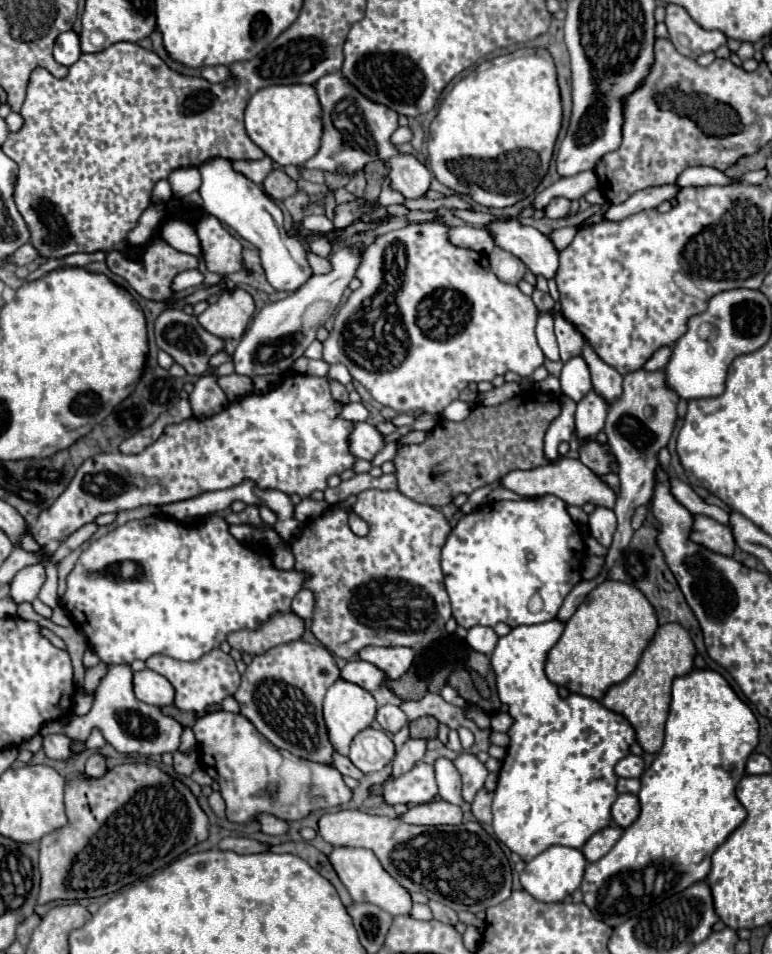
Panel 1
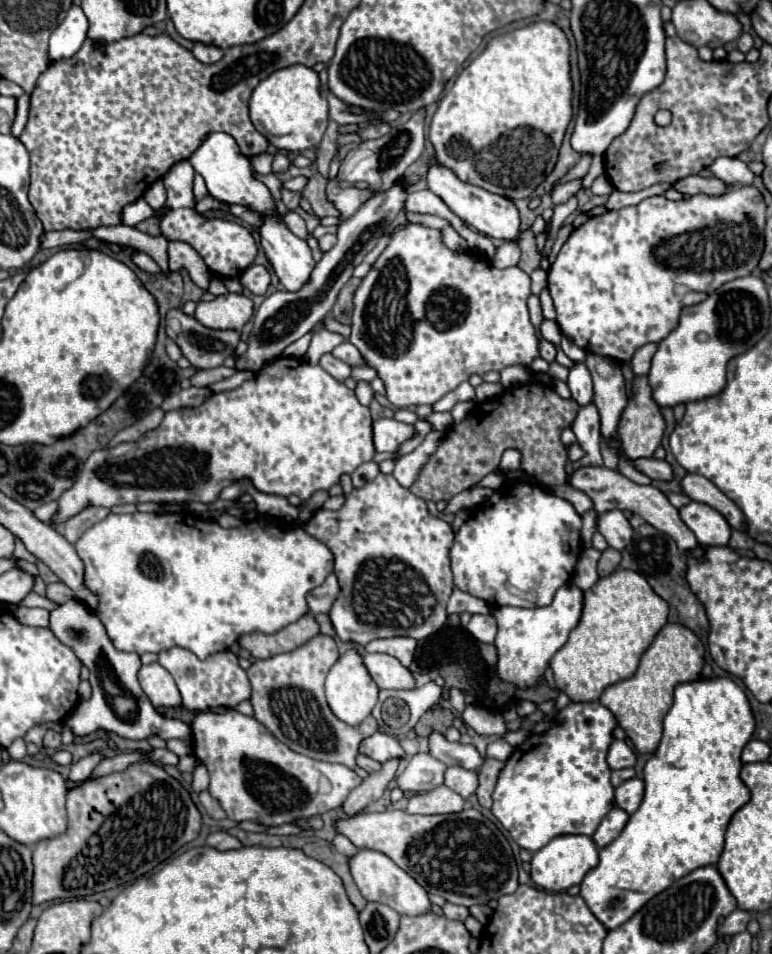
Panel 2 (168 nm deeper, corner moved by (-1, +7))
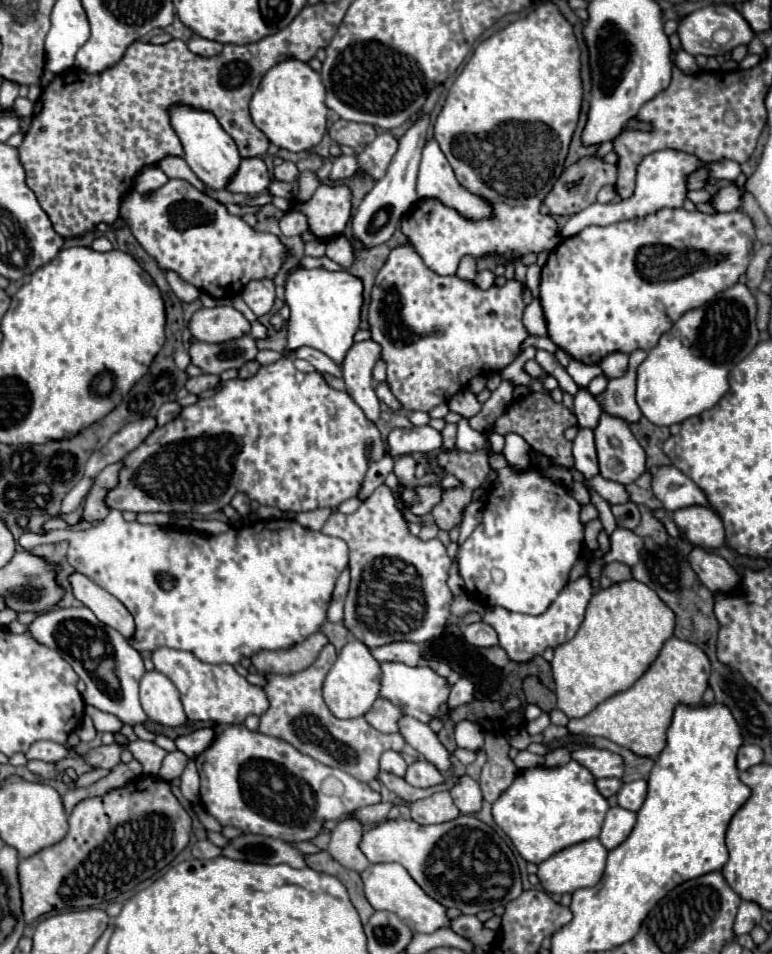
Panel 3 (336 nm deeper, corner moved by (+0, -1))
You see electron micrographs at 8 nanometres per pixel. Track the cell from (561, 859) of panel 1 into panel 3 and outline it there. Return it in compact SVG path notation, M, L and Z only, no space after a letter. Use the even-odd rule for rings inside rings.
M589 839L577 845L571 845L559 853L555 853L553 857L545 859L539 865L539 879L545 891L549 893L573 893L581 887L595 887L601 881L601 875L605 871L605 859L607 859L607 849L601 845L599 839Z

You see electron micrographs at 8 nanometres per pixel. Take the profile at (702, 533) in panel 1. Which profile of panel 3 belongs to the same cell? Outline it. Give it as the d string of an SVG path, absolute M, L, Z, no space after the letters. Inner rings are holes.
M705 505L677 509L673 511L671 519L681 531L681 537L695 547L717 549L725 543L725 531L719 515Z

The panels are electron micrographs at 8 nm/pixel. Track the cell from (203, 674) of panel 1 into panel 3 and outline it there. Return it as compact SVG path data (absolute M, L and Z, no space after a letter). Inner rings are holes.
M159 647L153 651L153 665L159 673L167 675L181 693L189 721L211 721L215 725L239 725L247 715L263 715L269 709L267 695L261 687L251 685L241 677L233 665L211 665L199 661L189 651Z

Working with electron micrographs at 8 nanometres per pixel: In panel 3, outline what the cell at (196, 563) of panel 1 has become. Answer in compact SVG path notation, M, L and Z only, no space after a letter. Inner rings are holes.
M111 509L99 525L87 531L57 531L53 539L51 531L47 535L27 531L19 537L19 545L33 549L41 543L59 543L59 539L69 541L67 563L115 595L135 617L137 633L131 645L141 655L153 653L157 647L171 647L191 651L207 663L229 665L263 649L289 649L313 635L327 621L335 581L349 563L345 541L305 529L293 519L263 521L243 529L231 527L207 539L193 531L185 533L161 525L141 525L137 521L127 523L117 509Z

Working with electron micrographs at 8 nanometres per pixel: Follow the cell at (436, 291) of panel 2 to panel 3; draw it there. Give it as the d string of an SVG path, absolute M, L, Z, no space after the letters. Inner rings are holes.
M409 243L395 247L375 279L369 305L369 329L373 333L371 339L383 347L381 357L387 361L387 383L391 393L403 403L403 409L431 411L463 391L473 377L505 369L517 357L519 345L527 337L527 329L521 321L525 309L521 299L523 289L525 285L513 279L503 287L493 285L483 291L457 275L441 277L433 273Z

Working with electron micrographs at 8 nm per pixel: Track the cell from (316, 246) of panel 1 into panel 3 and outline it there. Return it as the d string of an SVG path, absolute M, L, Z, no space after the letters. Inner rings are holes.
M335 237L327 243L327 257L341 267L351 267L355 263L355 251L347 237Z

